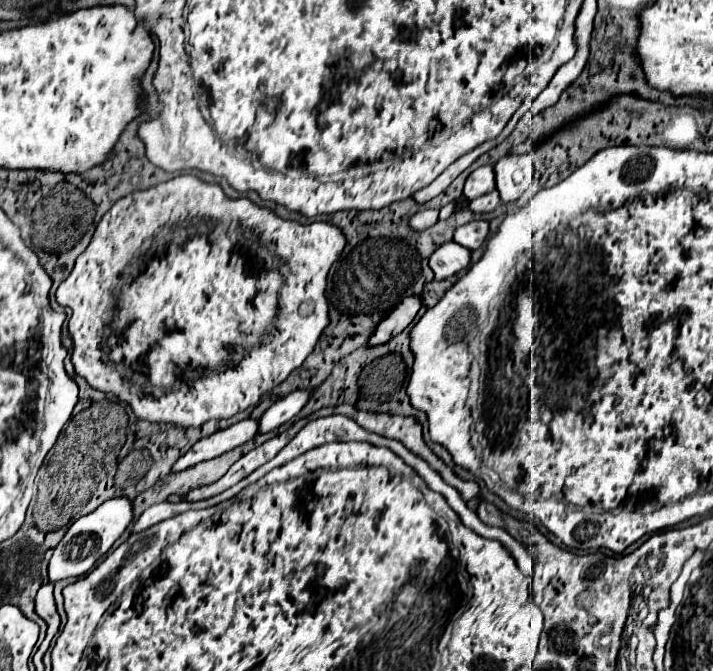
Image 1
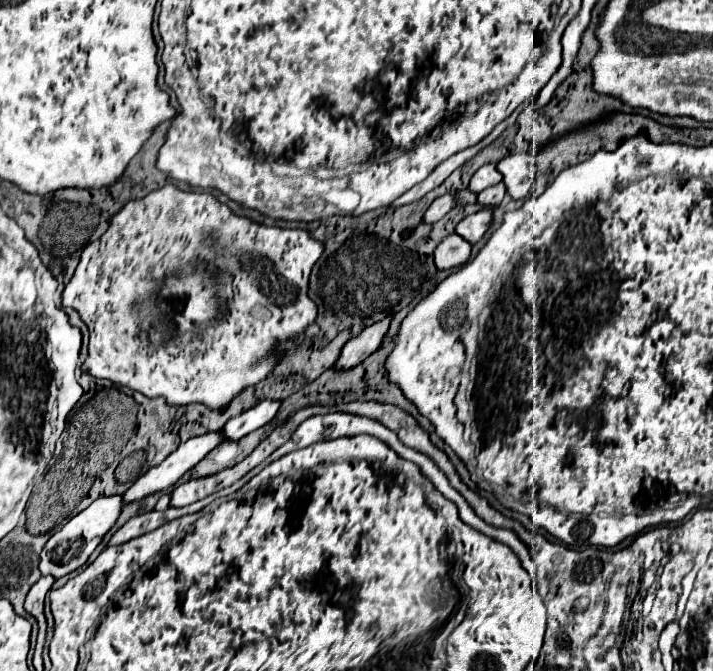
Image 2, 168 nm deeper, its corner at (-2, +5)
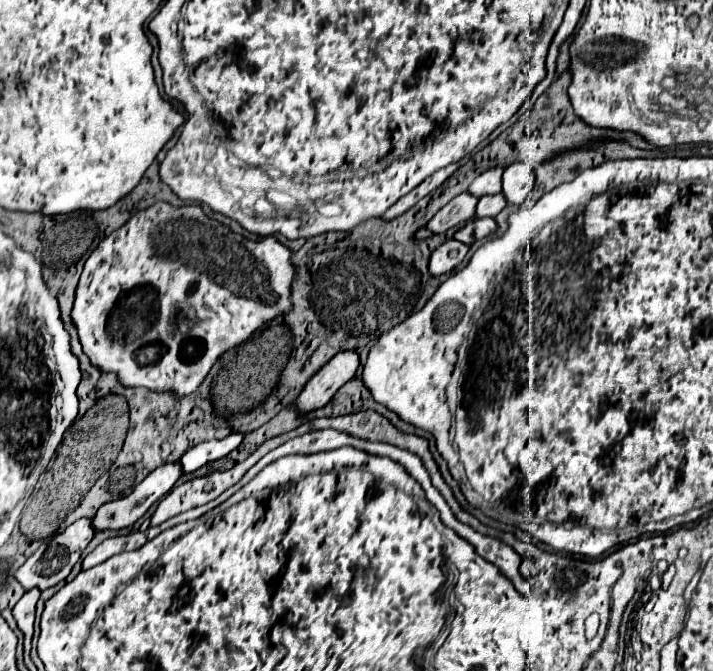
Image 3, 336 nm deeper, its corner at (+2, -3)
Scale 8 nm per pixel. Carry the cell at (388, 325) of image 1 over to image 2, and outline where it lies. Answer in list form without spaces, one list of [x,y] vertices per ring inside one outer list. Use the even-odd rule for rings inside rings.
[[[385,318],[383,322],[377,322],[373,326],[369,326],[367,330],[363,330],[361,334],[357,334],[355,338],[351,338],[343,350],[341,350],[341,356],[337,358],[335,362],[335,370],[349,370],[351,366],[357,366],[361,364],[365,358],[369,358],[383,342],[383,336],[389,328],[389,320],[391,318]]]

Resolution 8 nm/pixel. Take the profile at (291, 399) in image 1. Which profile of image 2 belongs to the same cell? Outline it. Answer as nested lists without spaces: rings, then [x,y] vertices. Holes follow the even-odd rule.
[[[263,400],[263,402],[259,402],[257,406],[245,410],[243,414],[231,418],[231,420],[221,428],[223,440],[235,442],[235,440],[247,436],[249,432],[253,432],[253,430],[265,426],[267,422],[273,420],[273,416],[275,416],[275,412],[279,410],[279,406],[281,406],[281,402]]]

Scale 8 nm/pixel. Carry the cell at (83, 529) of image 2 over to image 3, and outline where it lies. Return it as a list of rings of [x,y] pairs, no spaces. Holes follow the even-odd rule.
[[[81,518],[81,520],[73,522],[67,530],[55,534],[53,538],[43,540],[39,550],[15,572],[15,578],[21,582],[21,586],[25,590],[31,590],[31,588],[47,590],[47,588],[63,582],[69,576],[69,572],[73,570],[73,566],[77,564],[77,560],[81,558],[81,552],[93,540],[93,536],[95,536],[95,528],[91,528],[91,518]]]

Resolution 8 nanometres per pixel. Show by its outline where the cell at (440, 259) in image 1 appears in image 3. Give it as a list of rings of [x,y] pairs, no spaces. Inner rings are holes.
[[[447,240],[445,244],[441,244],[429,258],[429,272],[433,276],[441,276],[441,274],[449,274],[451,270],[455,270],[465,254],[467,254],[467,246],[463,242],[457,240]]]

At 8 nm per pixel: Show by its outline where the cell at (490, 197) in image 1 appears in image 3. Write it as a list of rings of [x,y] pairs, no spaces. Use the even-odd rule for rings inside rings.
[[[503,194],[483,196],[483,198],[479,198],[479,204],[477,204],[477,218],[485,218],[485,216],[495,218],[505,208],[505,204],[507,202],[505,202]]]

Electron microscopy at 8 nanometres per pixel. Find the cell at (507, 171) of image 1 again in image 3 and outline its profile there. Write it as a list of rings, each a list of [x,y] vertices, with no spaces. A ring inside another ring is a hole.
[[[513,162],[503,172],[503,196],[507,198],[507,202],[519,206],[531,194],[533,182],[535,182],[533,166],[527,162]]]

